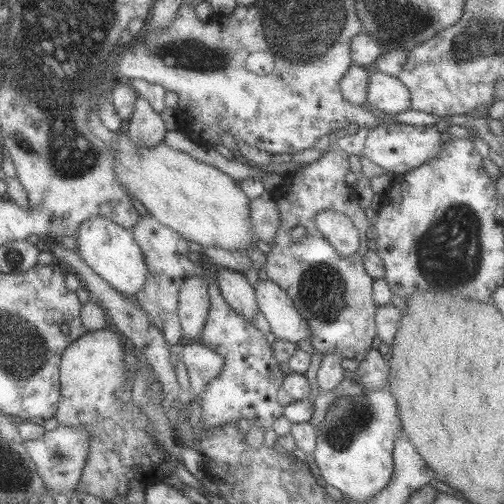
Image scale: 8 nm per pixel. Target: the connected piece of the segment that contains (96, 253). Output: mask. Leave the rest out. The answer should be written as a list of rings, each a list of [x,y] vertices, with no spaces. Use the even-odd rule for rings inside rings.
[[[108,218],[84,220],[78,232],[78,255],[109,285],[123,294],[136,294],[144,288],[148,265],[133,232]]]

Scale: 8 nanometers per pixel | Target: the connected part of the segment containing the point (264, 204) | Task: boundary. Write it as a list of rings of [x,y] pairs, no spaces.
[[[265,191],[259,198],[251,202],[250,225],[256,238],[273,244],[279,228],[280,212],[277,202],[270,192]]]

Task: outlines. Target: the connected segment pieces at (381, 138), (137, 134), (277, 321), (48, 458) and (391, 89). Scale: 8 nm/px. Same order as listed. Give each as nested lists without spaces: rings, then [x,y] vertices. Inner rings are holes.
[[[398,122],[373,125],[369,127],[362,154],[374,165],[378,164],[378,167],[384,168],[385,173],[392,171],[394,175],[402,175],[438,157],[444,143],[442,134],[435,125],[415,126]]]
[[[139,97],[129,120],[128,137],[138,147],[154,147],[165,140],[166,124],[145,98]]]
[[[260,280],[255,293],[259,310],[269,322],[270,330],[276,338],[298,344],[300,340],[310,339],[308,322],[298,313],[288,293],[273,280]]]
[[[59,425],[58,428],[47,431],[46,435],[38,440],[28,440],[24,445],[38,466],[47,486],[55,493],[71,495],[77,488],[81,488],[81,476],[88,459],[90,434],[80,426]]]
[[[372,69],[368,83],[369,104],[381,114],[398,114],[411,108],[411,94],[398,77]]]

